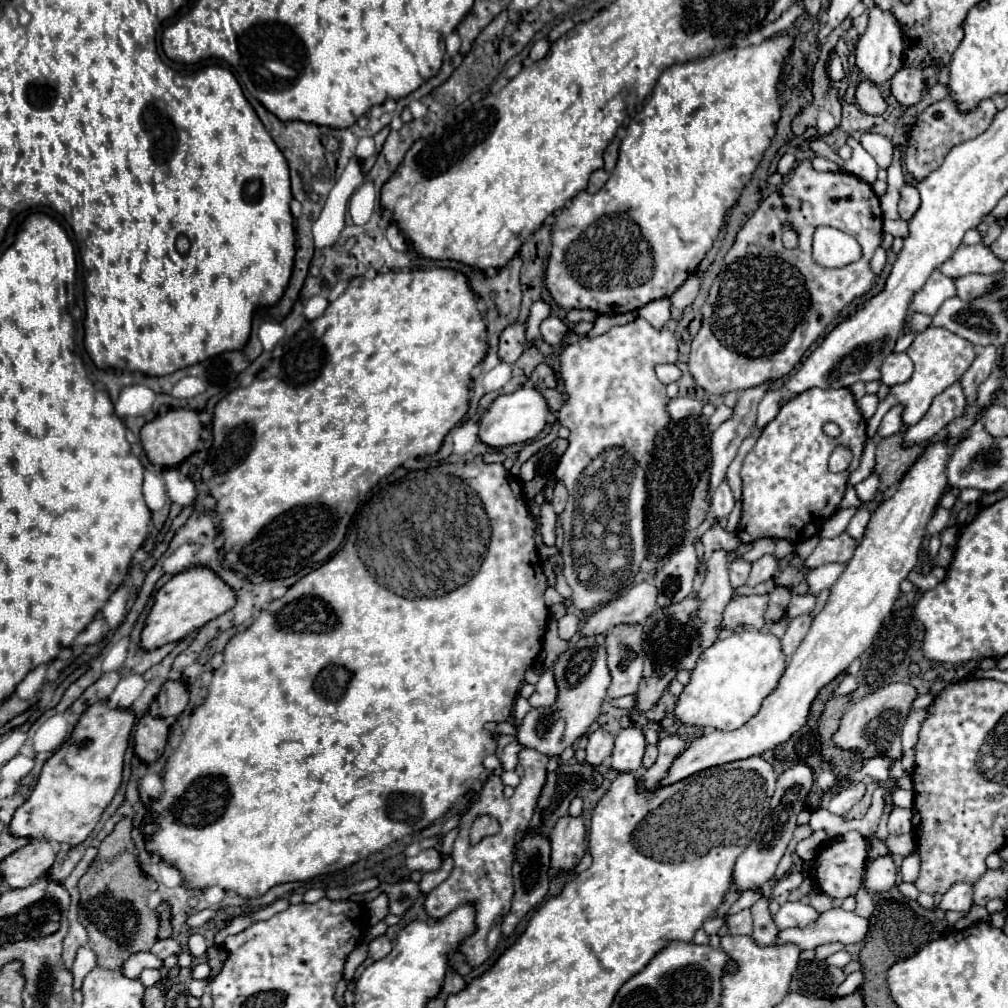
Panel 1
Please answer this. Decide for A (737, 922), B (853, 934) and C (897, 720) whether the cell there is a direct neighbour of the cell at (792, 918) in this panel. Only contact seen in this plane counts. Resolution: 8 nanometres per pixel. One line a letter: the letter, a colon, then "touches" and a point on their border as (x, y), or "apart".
A: apart
B: touches (801, 927)
C: apart

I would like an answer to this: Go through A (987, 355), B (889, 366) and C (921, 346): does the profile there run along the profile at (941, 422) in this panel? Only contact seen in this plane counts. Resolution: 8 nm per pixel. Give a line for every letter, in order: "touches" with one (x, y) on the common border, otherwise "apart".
A: touches (963, 392)
B: apart
C: touches (932, 402)

